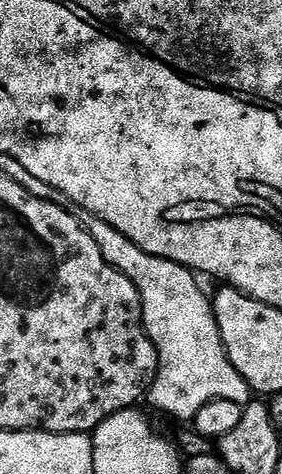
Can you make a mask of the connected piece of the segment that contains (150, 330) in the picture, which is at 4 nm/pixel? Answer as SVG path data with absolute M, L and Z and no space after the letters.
M65 201L64 207L67 215L71 215L75 223L79 223L79 227L86 229L91 239L95 239L99 251L103 251L103 259L107 259L111 267L127 275L127 279L131 279L131 283L135 283L135 287L141 292L143 323L151 343L155 343L157 352L157 374L149 388L147 401L150 401L159 412L166 413L167 416L174 417L177 421L185 421L185 423L193 422L195 415L199 415L200 409L207 407L207 403L215 399L231 399L231 403L239 403L242 407L248 405L251 400L249 385L243 379L243 375L235 371L231 359L227 359L227 351L219 335L219 323L213 314L210 294L208 292L205 294L201 290L201 285L197 282L200 280L195 276L193 270L143 251L135 243L131 243L131 239L115 231L111 223L103 223L99 215L91 215L87 207L79 207L79 203Z

